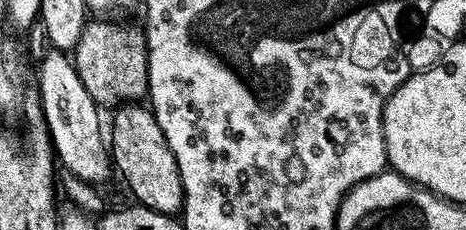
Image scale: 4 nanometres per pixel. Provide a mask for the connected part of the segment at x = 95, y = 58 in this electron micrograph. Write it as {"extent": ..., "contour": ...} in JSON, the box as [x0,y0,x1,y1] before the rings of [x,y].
{"extent":[72,18,148,106],"contour":[[[94,18],[80,34],[80,42],[72,49],[72,59],[83,86],[99,106],[138,102],[148,92],[146,65],[146,34],[130,22],[107,22]]]}

